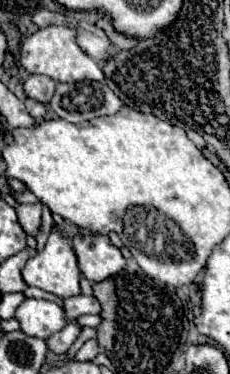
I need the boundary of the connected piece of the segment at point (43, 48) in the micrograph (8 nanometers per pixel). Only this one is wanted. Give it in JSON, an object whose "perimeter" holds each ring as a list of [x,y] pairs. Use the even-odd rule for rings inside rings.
{"perimeter":[[[47,26],[39,28],[35,34],[25,38],[21,44],[21,66],[29,74],[45,74],[57,82],[77,82],[77,80],[103,80],[101,64],[97,64],[89,54],[85,54],[77,44],[77,30],[69,26]]]}

